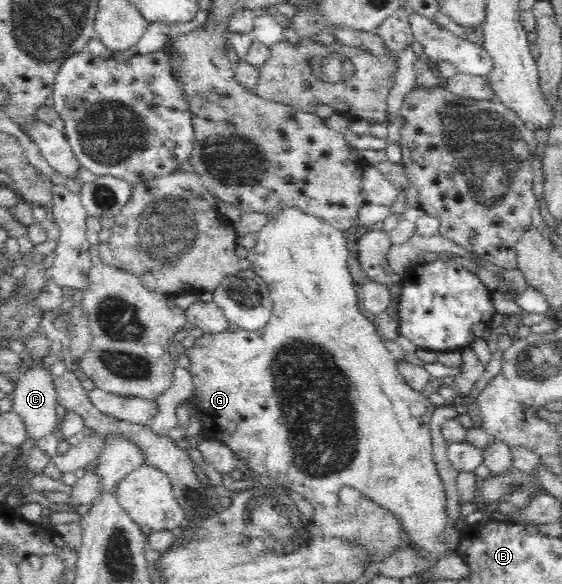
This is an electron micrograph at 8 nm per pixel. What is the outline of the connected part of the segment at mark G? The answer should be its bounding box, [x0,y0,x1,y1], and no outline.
[181,205,462,557]

